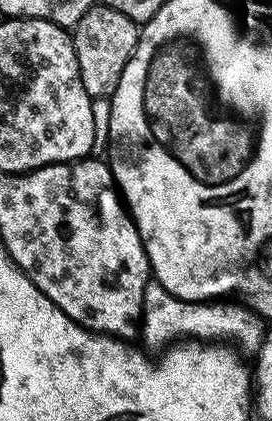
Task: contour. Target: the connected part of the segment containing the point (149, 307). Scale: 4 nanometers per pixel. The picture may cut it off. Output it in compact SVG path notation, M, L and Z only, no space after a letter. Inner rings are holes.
M148 282L143 299L141 340L143 336L144 342L142 341L142 343L155 354L162 353L168 346L184 340L234 342L239 345L245 343L254 334L256 320L255 313L242 302L228 302L223 298L182 300L169 294L169 290L165 290L165 286ZM231 340L236 340L236 342Z

